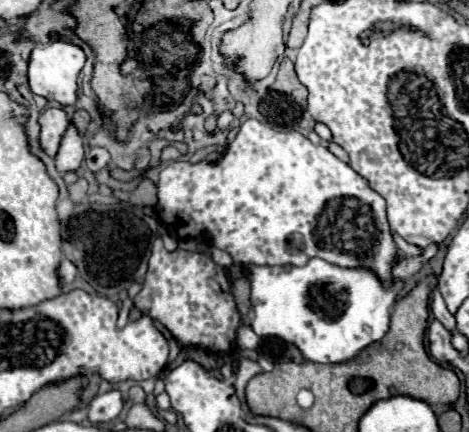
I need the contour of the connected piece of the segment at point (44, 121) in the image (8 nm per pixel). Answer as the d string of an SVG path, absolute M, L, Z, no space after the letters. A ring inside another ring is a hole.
M45 108L45 110L41 110L37 122L41 126L39 144L41 144L45 154L55 158L59 144L61 144L61 138L65 134L65 130L69 128L71 120L63 108Z

